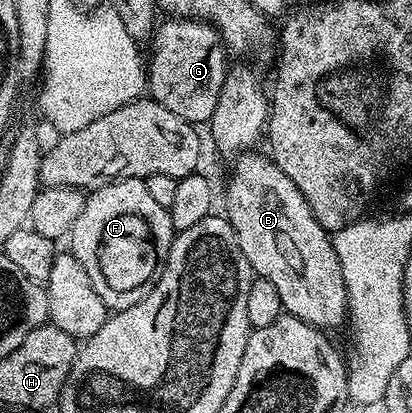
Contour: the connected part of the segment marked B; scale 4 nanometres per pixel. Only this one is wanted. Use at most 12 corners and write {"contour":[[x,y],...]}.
{"contour":[[234,161],[226,215],[284,313],[348,323],[331,236],[275,161]]}

